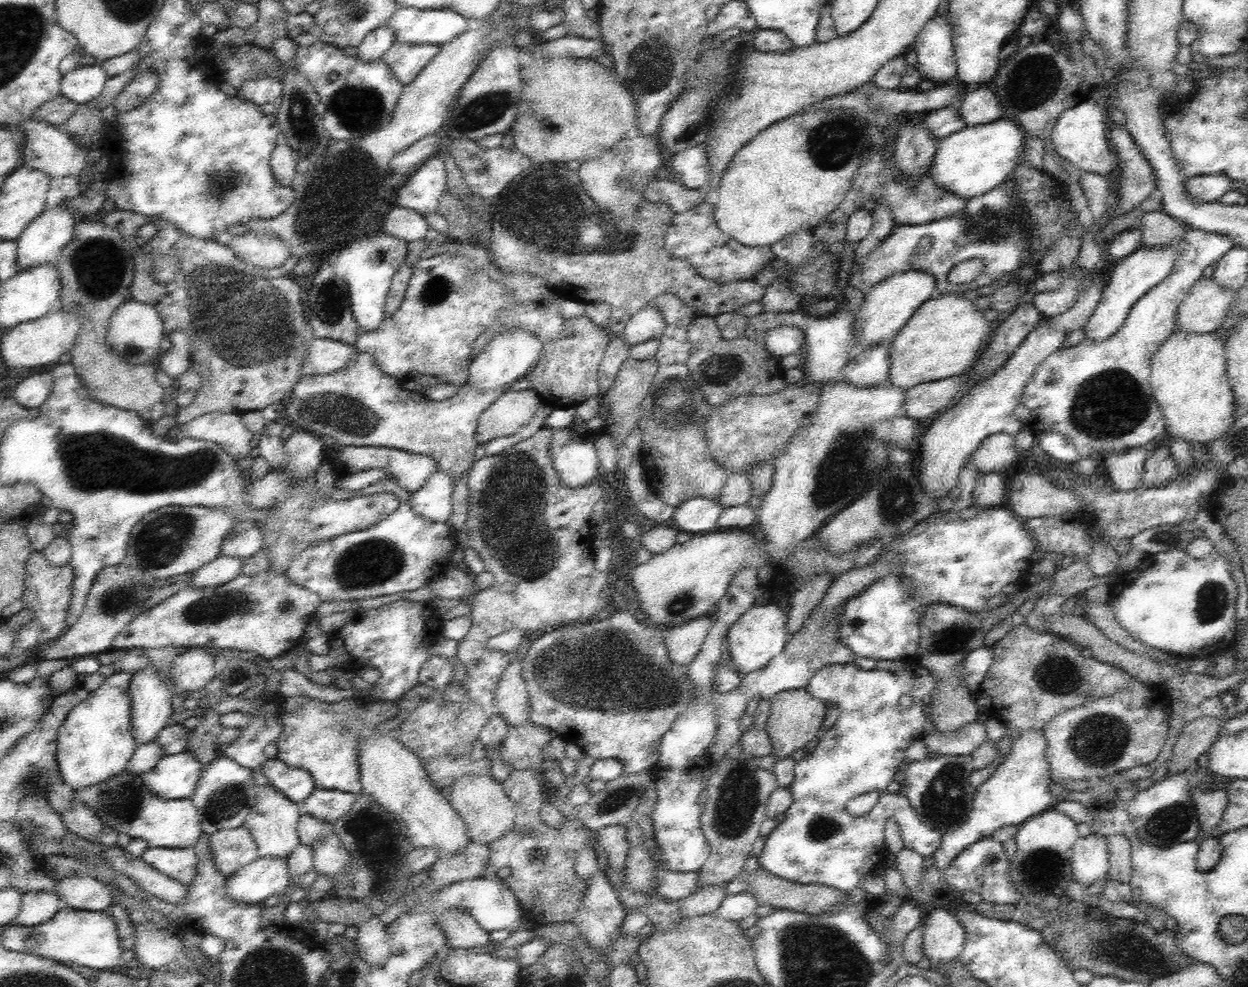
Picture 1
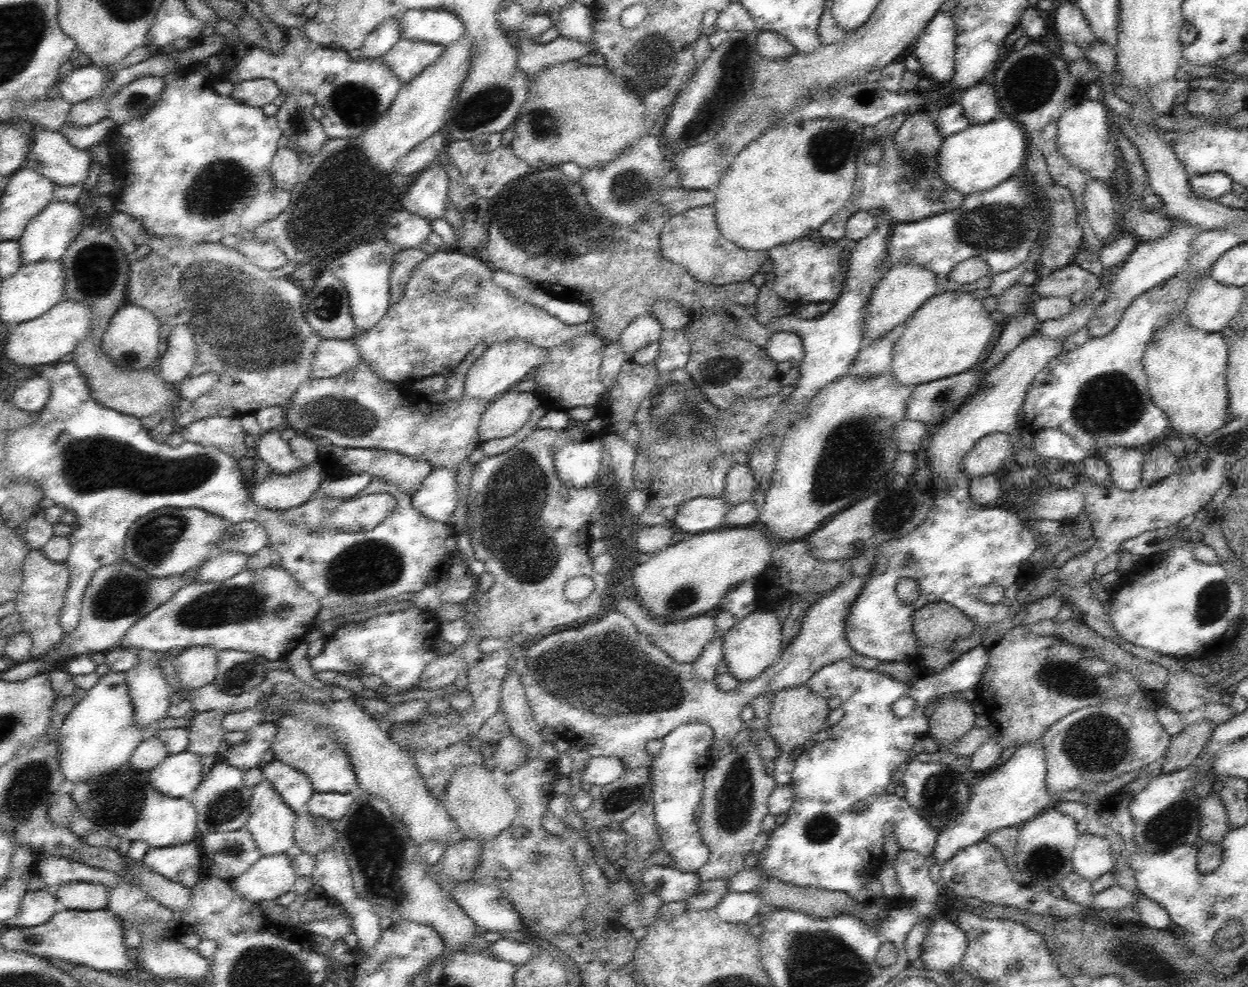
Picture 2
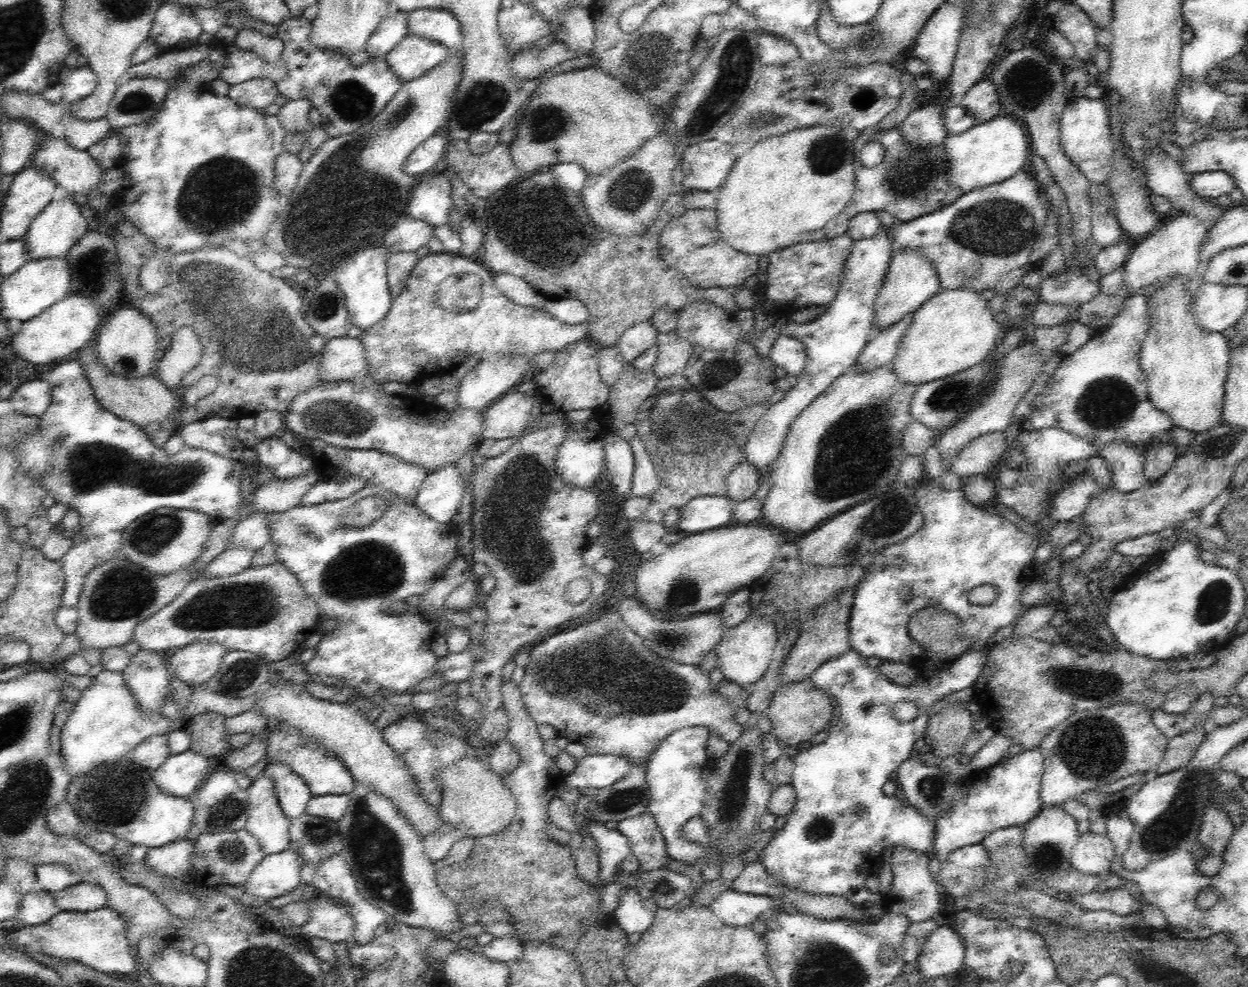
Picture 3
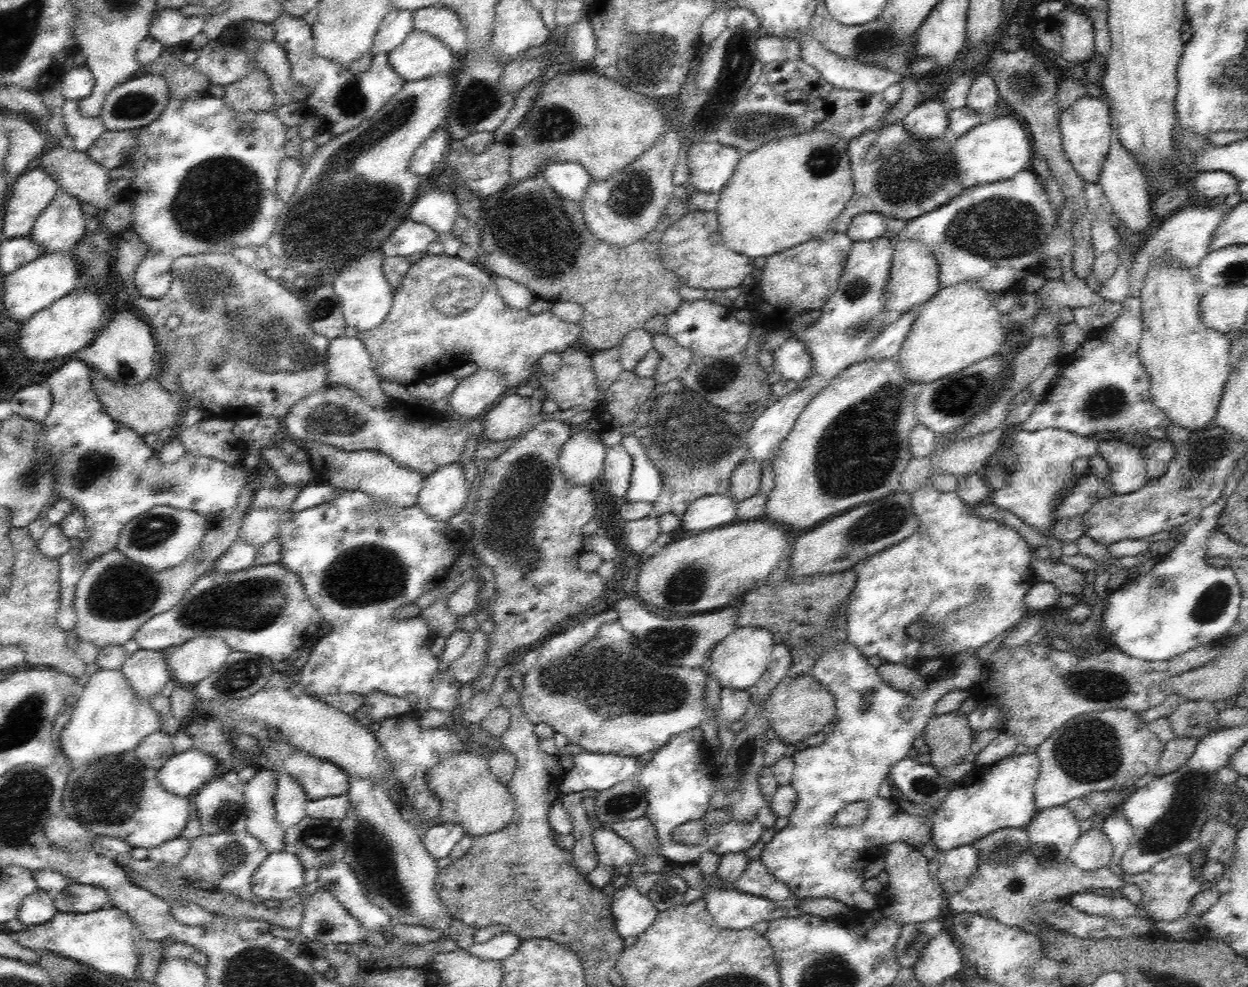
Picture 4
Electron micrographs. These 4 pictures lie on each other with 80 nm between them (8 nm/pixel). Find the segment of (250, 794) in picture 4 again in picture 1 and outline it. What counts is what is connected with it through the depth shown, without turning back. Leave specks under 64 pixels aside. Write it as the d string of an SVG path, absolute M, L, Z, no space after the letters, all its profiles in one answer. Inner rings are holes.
M266 785L259 788L253 810L244 820L244 828L249 830L256 841L258 856L286 859L301 842L298 836L297 824L302 816L303 805L290 800L277 788Z

